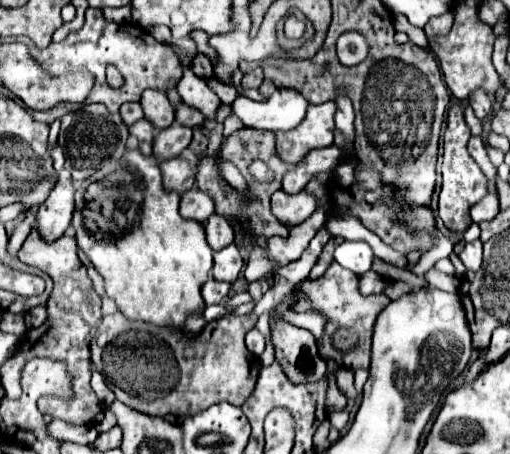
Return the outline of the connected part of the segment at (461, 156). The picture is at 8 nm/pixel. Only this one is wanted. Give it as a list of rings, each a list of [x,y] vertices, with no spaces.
[[[458,102],[448,110],[446,130],[444,130],[444,156],[442,156],[442,190],[440,190],[440,202],[438,202],[438,216],[442,218],[444,226],[452,232],[464,232],[470,224],[470,208],[480,202],[488,194],[488,182],[482,174],[480,166],[474,162],[474,158],[468,154],[466,144],[470,138],[470,128],[464,120],[464,106]]]

